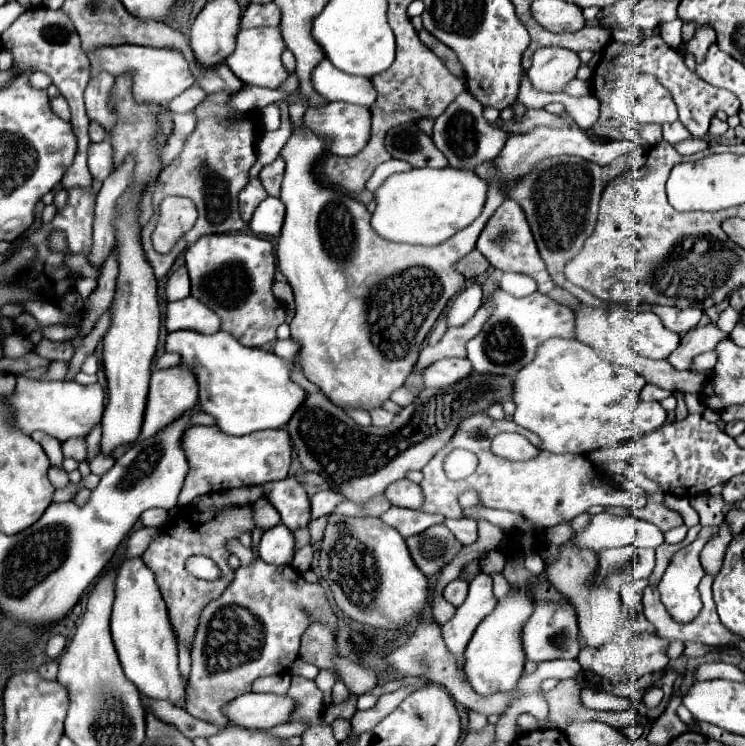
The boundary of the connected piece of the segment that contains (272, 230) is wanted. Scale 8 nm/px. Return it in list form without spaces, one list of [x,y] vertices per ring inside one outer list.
[[[264,199],[262,205],[256,207],[252,221],[250,221],[250,229],[258,235],[270,235],[276,237],[280,235],[284,223],[284,203],[280,199]]]

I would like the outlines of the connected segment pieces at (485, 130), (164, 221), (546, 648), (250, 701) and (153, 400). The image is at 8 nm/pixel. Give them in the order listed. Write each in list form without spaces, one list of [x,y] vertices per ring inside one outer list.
[[[470,91],[460,93],[448,105],[448,109],[436,119],[434,133],[432,133],[436,147],[446,155],[450,167],[458,167],[458,169],[474,169],[478,163],[494,159],[502,151],[506,137],[508,135],[502,129],[494,127],[482,117],[482,105],[472,97]]]
[[[169,196],[162,201],[160,219],[152,235],[154,249],[158,253],[168,253],[180,237],[194,226],[198,217],[190,211],[194,208],[193,203],[185,198]]]
[[[544,601],[536,605],[530,621],[522,631],[522,641],[526,657],[530,661],[540,663],[550,659],[576,659],[580,653],[580,643],[578,643],[578,619],[574,605],[560,601]]]
[[[246,693],[242,697],[238,697],[236,701],[228,703],[228,709],[224,709],[224,713],[228,713],[230,723],[238,723],[244,727],[256,727],[256,729],[270,729],[282,723],[290,721],[290,715],[294,713],[296,703],[294,699],[290,699],[288,695],[274,695],[274,693]]]
[[[176,365],[176,367],[154,371],[150,379],[150,393],[148,393],[144,425],[142,425],[142,433],[138,439],[152,437],[164,425],[172,423],[174,417],[180,417],[182,413],[192,409],[192,405],[196,403],[198,403],[198,383],[196,383],[196,373],[192,373],[192,369],[188,369],[186,365]]]

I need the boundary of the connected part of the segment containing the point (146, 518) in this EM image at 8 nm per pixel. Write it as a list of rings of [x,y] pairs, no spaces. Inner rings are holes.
[[[150,509],[150,511],[144,511],[140,519],[142,519],[142,523],[146,527],[156,527],[156,525],[162,525],[164,523],[166,511],[164,509]]]

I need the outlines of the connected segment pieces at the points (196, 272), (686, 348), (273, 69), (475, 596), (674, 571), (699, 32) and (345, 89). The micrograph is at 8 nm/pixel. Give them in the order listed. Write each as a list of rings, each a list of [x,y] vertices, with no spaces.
[[[248,233],[206,235],[188,247],[184,257],[192,281],[192,295],[218,313],[224,331],[248,347],[262,347],[276,339],[276,329],[286,321],[286,311],[272,293],[276,253],[268,239]]]
[[[716,323],[694,327],[692,331],[688,331],[682,337],[680,347],[676,349],[676,353],[672,353],[672,357],[668,361],[676,369],[688,369],[690,363],[692,363],[692,357],[696,357],[696,355],[700,355],[704,351],[712,351],[726,337],[728,337],[728,333],[718,329]]]
[[[280,27],[242,29],[238,33],[236,49],[234,49],[234,53],[226,61],[228,61],[228,67],[234,71],[234,75],[238,79],[242,79],[244,83],[258,85],[258,87],[268,87],[268,89],[278,89],[280,83],[284,81],[284,77],[288,77],[286,69],[282,65],[282,59],[280,59],[284,49],[286,49],[286,45],[282,41]]]
[[[476,575],[476,577],[472,579],[472,583],[470,583],[470,591],[468,591],[466,601],[456,609],[454,617],[442,625],[444,643],[446,643],[448,651],[454,655],[456,665],[458,665],[458,669],[462,671],[464,681],[468,681],[466,675],[464,675],[464,649],[466,649],[468,641],[472,639],[472,635],[474,635],[476,627],[480,625],[480,621],[482,621],[494,607],[496,607],[496,597],[494,597],[494,593],[492,593],[492,577],[478,577],[478,575]]]
[[[702,527],[702,531],[698,533],[696,541],[674,555],[672,563],[668,565],[664,577],[662,577],[660,585],[658,585],[658,591],[662,593],[662,603],[664,603],[666,611],[678,623],[688,623],[688,621],[696,619],[700,609],[702,609],[702,601],[700,601],[700,593],[698,593],[698,583],[704,577],[704,569],[700,565],[700,551],[702,551],[702,547],[706,545],[706,541],[712,535],[716,535],[716,527]]]
[[[704,27],[704,29],[696,29],[696,35],[694,35],[694,39],[690,43],[686,43],[686,49],[688,49],[688,53],[694,55],[696,63],[702,63],[708,49],[710,49],[710,45],[714,45],[714,43],[716,43],[714,29]]]
[[[324,59],[312,73],[314,89],[328,101],[348,101],[360,105],[372,105],[376,101],[376,89],[370,79],[346,75]]]

